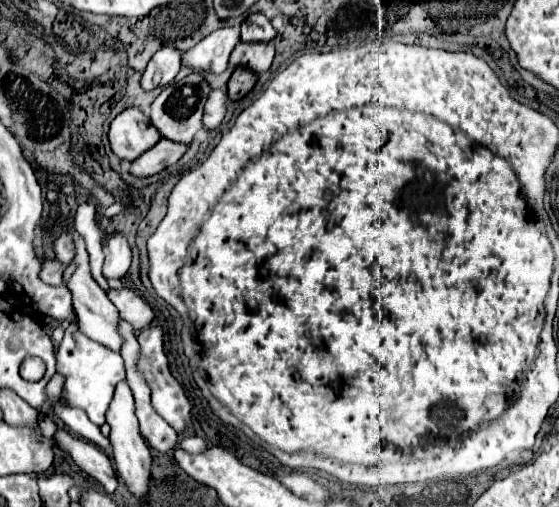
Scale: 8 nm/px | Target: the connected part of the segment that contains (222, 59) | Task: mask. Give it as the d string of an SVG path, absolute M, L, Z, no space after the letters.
M233 26L219 28L205 36L195 48L183 52L183 66L191 66L195 70L211 70L221 74L227 68L229 54L239 42L239 30Z

